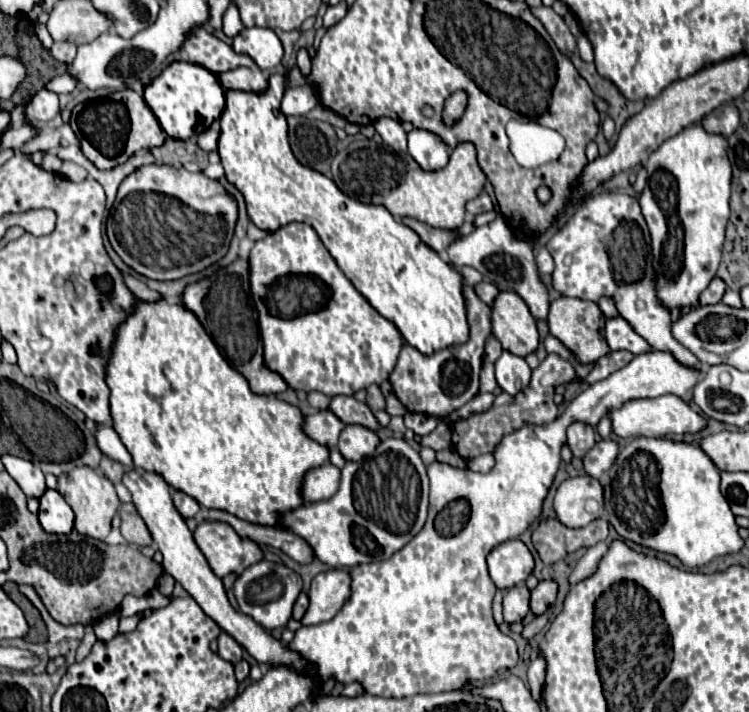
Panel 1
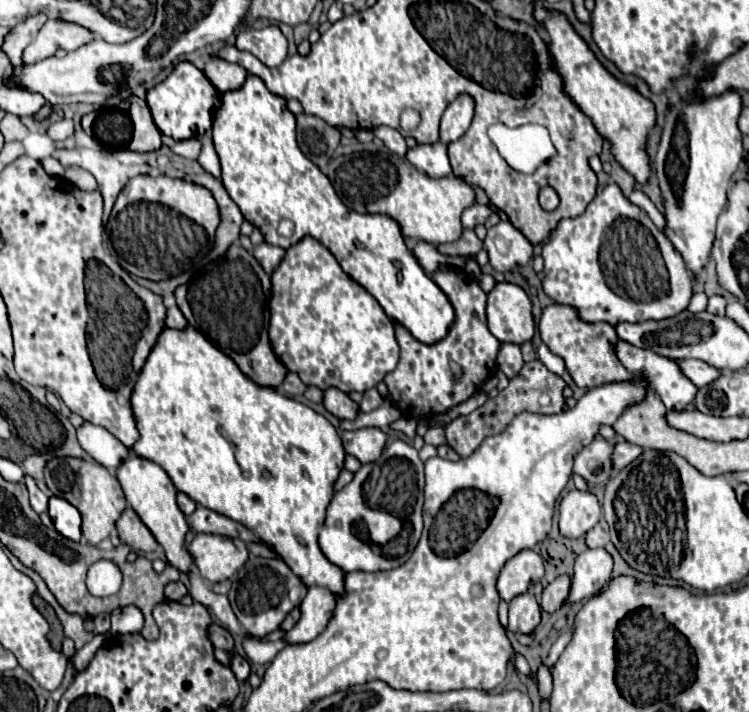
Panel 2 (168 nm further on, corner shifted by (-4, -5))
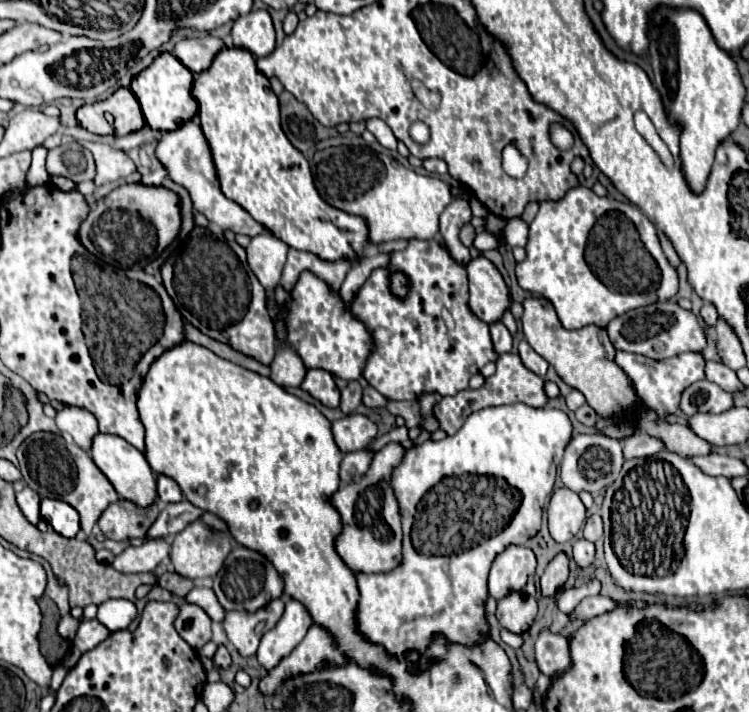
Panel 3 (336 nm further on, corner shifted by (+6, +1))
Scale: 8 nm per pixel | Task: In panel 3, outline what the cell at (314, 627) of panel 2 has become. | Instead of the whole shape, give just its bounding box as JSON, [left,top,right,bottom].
[257,598,311,670]

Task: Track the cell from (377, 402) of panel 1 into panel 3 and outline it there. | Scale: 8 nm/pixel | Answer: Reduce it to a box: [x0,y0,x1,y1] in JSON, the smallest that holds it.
[341,380,363,414]

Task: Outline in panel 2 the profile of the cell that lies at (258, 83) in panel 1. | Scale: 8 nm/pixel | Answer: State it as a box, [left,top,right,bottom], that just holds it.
[203,56,247,92]

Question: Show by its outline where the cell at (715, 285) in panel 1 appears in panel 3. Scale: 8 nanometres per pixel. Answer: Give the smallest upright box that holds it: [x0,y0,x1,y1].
[701,302,719,326]

